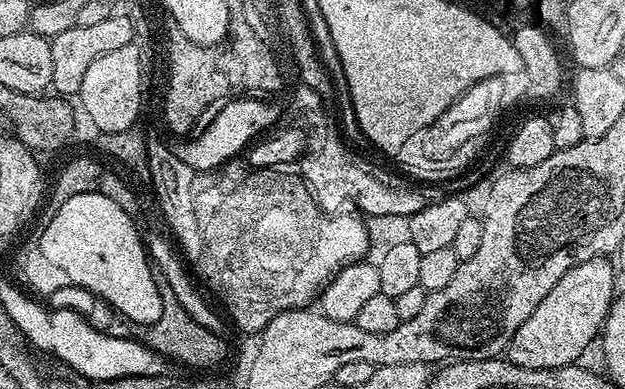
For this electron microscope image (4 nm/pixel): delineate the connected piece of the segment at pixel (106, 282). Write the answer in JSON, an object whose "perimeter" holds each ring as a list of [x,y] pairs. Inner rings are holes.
{"perimeter":[[[74,194],[74,198],[66,198],[66,202],[59,204],[57,213],[51,219],[52,228],[44,235],[44,252],[48,252],[48,260],[56,260],[56,264],[60,264],[60,268],[64,268],[64,272],[68,272],[68,276],[72,276],[72,280],[80,280],[80,290],[85,293],[93,292],[100,300],[105,300],[110,307],[116,312],[121,312],[128,320],[133,320],[133,325],[143,326],[145,324],[153,324],[158,322],[158,318],[162,318],[162,294],[158,292],[151,272],[154,269],[150,263],[149,255],[145,251],[144,241],[141,240],[138,230],[135,228],[134,222],[127,216],[126,210],[122,210],[122,206],[118,206],[118,202],[114,202],[111,198],[106,198],[103,194]]]}

